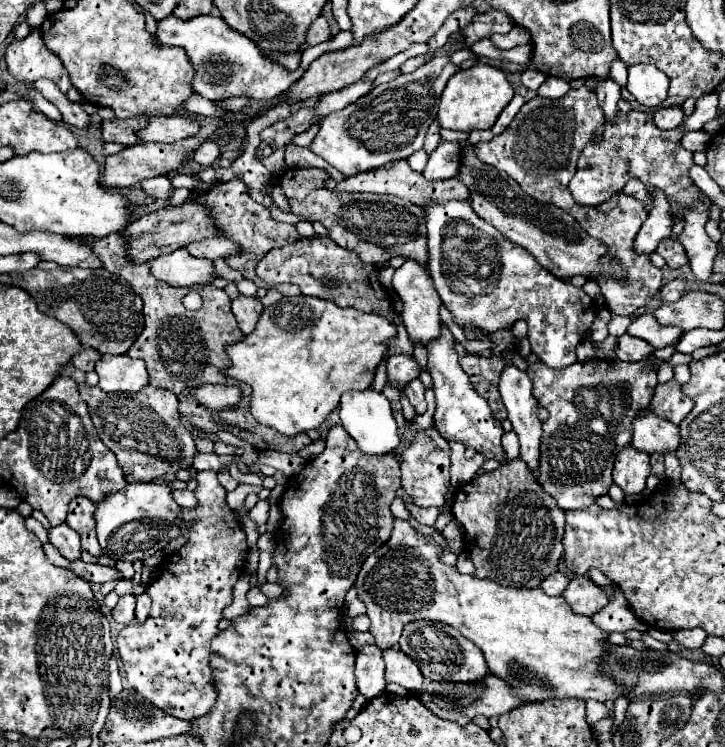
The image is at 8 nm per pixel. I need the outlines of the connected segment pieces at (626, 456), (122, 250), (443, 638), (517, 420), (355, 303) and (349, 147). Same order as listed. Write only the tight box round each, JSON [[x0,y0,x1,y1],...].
[[614,446,650,494],[80,234,242,418],[400,620,488,682],[500,364,542,472],[256,236,412,354],[312,48,458,176]]

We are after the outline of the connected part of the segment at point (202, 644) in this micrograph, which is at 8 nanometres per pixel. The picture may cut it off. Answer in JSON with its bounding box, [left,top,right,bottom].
[116,472,248,720]

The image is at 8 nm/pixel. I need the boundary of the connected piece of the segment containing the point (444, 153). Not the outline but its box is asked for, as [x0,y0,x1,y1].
[422,142,460,180]

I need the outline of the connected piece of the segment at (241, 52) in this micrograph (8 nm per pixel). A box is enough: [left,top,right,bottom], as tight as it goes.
[156,14,352,100]

